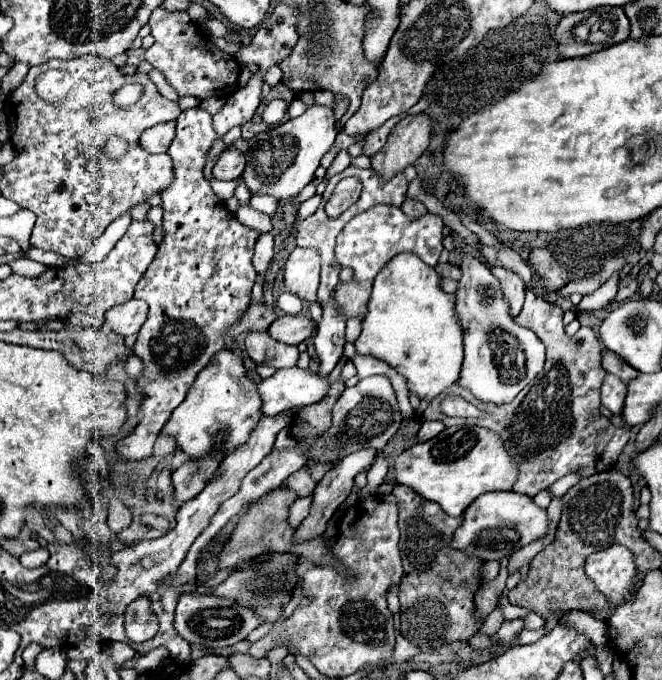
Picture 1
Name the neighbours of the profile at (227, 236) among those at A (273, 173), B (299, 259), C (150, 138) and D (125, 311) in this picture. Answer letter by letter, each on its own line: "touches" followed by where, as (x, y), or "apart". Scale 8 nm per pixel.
A: apart
B: apart
C: touches (173, 137)
D: touches (147, 311)

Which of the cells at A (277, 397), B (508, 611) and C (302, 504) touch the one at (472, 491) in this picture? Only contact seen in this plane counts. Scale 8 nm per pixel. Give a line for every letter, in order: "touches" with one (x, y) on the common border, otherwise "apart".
A: apart
B: apart
C: apart

